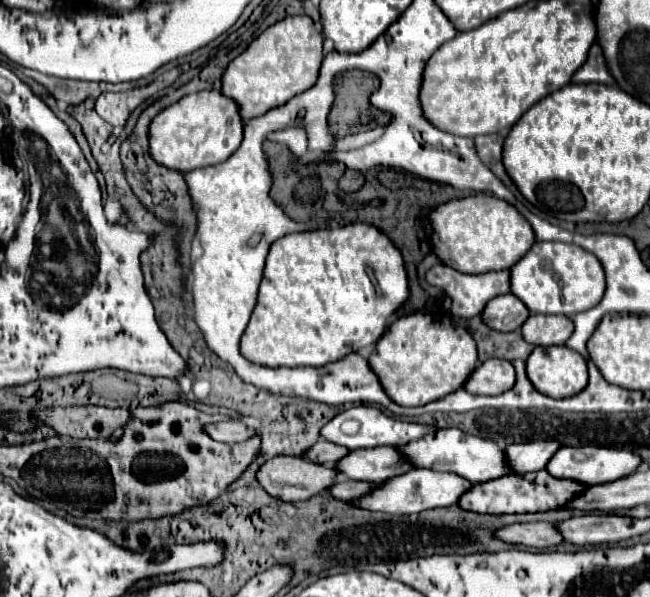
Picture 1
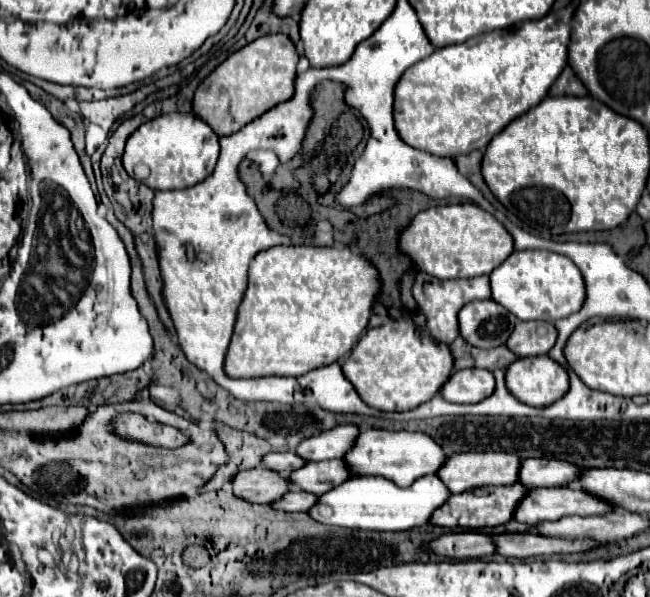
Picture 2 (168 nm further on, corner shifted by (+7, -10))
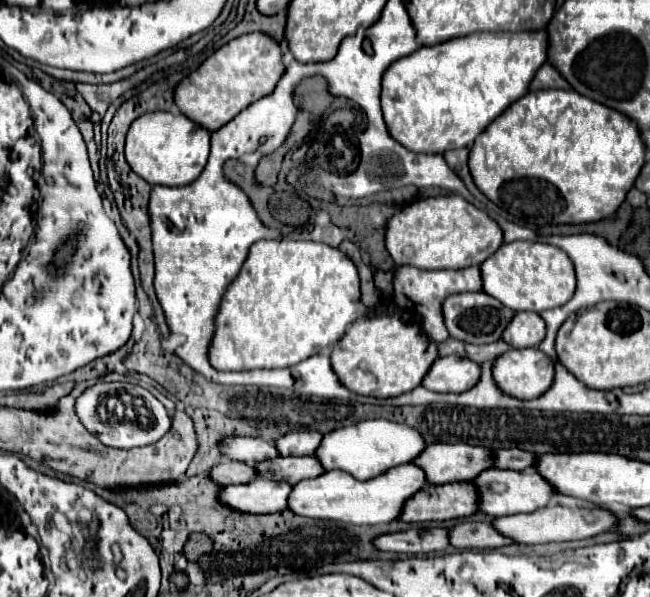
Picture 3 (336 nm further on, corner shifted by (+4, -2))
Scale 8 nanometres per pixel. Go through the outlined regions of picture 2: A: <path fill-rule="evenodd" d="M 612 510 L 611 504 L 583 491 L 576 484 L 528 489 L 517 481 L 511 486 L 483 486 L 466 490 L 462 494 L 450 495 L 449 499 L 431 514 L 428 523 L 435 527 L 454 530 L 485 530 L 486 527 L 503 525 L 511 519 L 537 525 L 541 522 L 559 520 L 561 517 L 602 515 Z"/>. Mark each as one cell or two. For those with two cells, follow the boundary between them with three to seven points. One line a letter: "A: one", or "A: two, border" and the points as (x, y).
A: two, border (528, 489), (514, 508), (514, 518)

